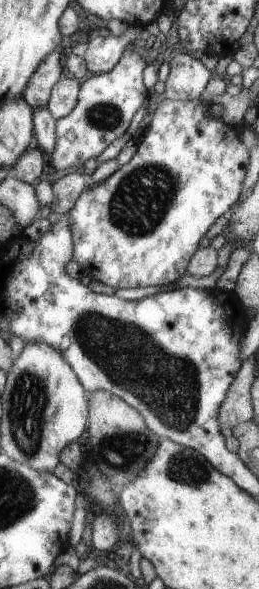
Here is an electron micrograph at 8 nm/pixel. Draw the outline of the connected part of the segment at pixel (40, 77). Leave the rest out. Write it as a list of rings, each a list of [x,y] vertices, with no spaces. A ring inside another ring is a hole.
[[[66,40],[64,47],[57,47],[53,53],[49,54],[43,63],[39,65],[35,74],[31,77],[22,96],[27,100],[27,103],[34,108],[45,106],[49,102],[49,95],[53,92],[51,89],[57,85],[59,77],[61,77],[61,57],[63,50],[69,50],[71,40]]]

